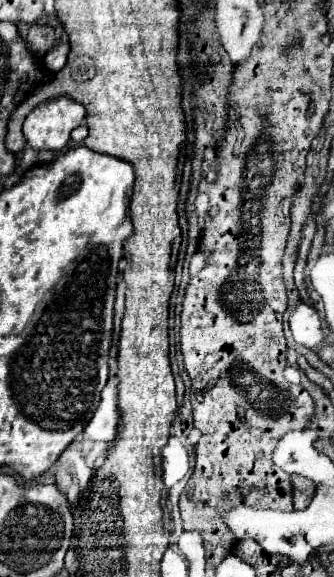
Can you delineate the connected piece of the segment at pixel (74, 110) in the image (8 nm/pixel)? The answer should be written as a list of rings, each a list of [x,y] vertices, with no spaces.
[[[56,98],[32,110],[24,122],[24,136],[34,150],[62,150],[70,132],[82,124],[86,108],[72,98]]]

